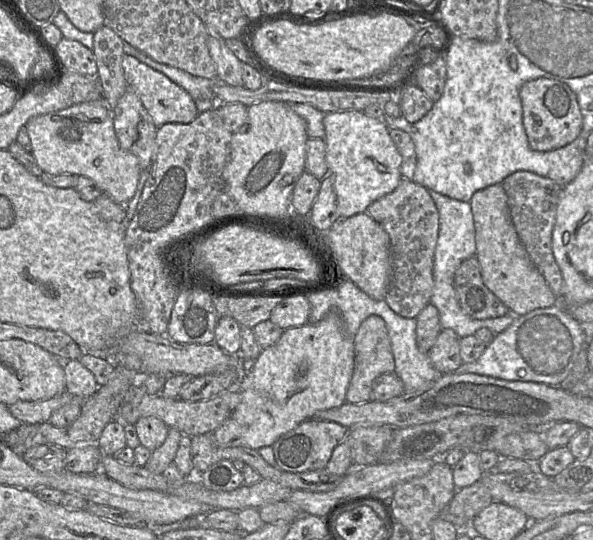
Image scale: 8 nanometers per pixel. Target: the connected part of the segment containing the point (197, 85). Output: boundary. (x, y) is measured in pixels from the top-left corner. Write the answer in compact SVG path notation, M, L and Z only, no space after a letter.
M125 41L123 43L123 50L126 55L135 57L140 62L167 76L171 81L186 90L194 100L215 99L214 86L216 84L226 84L219 78L206 79L197 77L176 67L158 63Z

